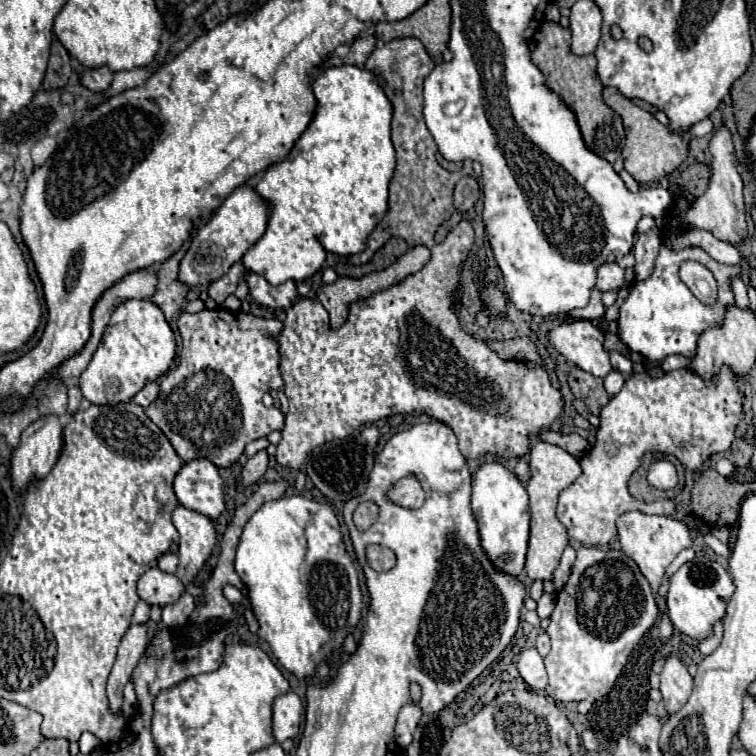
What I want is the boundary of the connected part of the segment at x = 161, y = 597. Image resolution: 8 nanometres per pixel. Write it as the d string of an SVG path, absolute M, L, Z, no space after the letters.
M153 567L139 579L137 593L147 605L165 607L167 603L179 601L179 597L185 593L185 585L175 575L163 573Z

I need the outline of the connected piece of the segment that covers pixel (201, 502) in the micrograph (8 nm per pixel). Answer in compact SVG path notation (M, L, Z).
M209 459L183 463L175 475L175 495L183 507L199 511L209 519L217 519L225 511L221 475Z

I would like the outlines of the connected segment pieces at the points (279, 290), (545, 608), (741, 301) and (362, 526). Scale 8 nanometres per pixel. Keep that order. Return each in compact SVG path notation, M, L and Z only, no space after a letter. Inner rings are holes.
M249 273L247 283L249 283L251 299L267 309L287 309L297 299L295 281L287 281L283 285L273 287L261 275Z
M543 593L541 599L537 601L537 615L539 615L539 619L547 619L551 615L553 607L555 607L555 595Z
M735 277L735 279L731 279L731 287L733 287L733 293L735 293L735 303L737 303L737 307L747 307L747 305L749 305L749 299L747 299L745 283Z
M371 501L361 503L361 505L355 509L355 513L353 513L355 527L357 527L359 531L367 531L367 529L375 523L377 513L379 513L379 511L377 511L377 505L375 505L375 503L371 503Z

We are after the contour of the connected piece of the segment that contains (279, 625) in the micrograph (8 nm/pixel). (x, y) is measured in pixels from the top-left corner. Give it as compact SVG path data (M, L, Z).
M301 495L267 501L243 527L235 555L235 571L249 589L251 605L259 621L259 637L271 645L271 651L279 663L297 677L311 677L319 663L319 649L327 641L341 643L361 617L361 589L357 571L353 563L349 563L339 521L325 503L319 505L303 499Z

